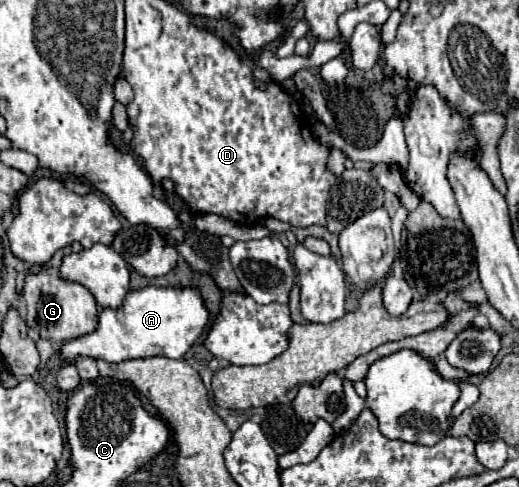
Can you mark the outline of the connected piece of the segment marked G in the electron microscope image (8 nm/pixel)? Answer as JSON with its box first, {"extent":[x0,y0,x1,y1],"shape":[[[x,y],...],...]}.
{"extent":[22,267,98,343],"shape":[[[42,267],[38,273],[26,275],[22,297],[26,301],[26,323],[42,339],[66,343],[70,339],[92,333],[98,325],[98,307],[88,287],[62,279],[58,267]]]}

